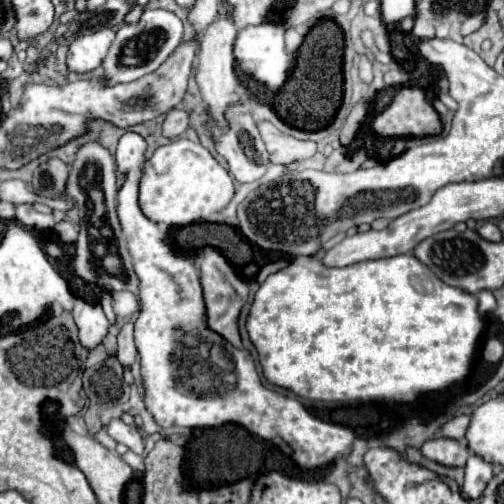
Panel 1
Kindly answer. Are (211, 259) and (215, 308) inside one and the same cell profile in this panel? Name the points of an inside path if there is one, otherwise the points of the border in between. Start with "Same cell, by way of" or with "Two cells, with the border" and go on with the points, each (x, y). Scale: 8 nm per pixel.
Same cell, by way of (214, 283)

